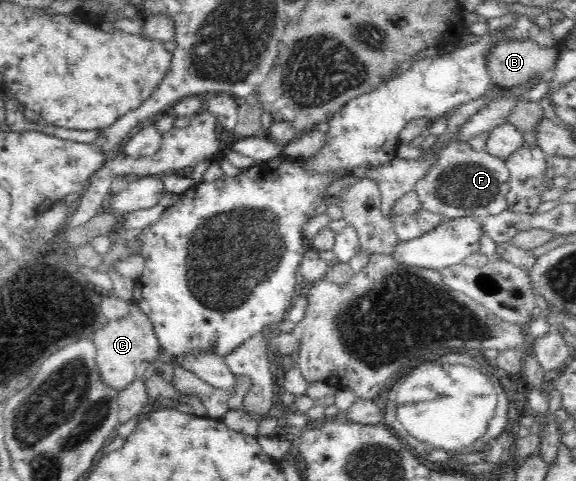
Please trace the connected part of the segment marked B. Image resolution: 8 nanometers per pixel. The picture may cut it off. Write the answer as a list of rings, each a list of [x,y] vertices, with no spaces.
[[[531,37],[520,41],[498,41],[490,53],[486,55],[488,74],[492,82],[500,88],[516,88],[528,85],[534,77],[544,77],[554,69],[559,57],[557,45],[553,47],[540,47]]]

